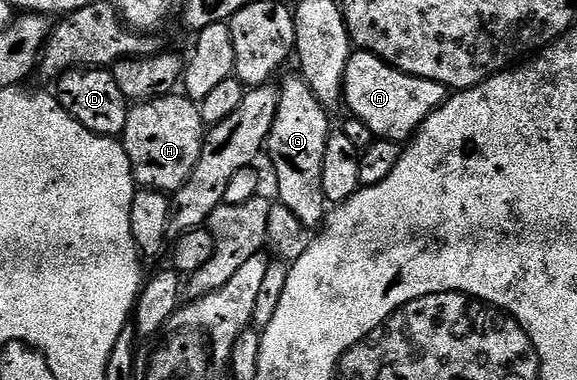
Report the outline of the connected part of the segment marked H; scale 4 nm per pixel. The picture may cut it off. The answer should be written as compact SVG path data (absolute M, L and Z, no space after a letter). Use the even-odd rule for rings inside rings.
M184 95L157 97L154 101L134 104L127 115L123 144L131 159L133 177L138 186L176 194L187 179L191 179L195 163L199 163L206 132L200 108Z

